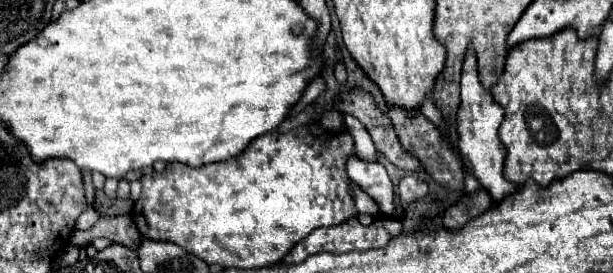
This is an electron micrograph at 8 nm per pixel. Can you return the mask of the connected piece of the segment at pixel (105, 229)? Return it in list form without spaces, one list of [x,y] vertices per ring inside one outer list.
[[[129,215],[101,217],[95,223],[95,227],[91,227],[87,231],[75,231],[71,237],[71,243],[75,247],[87,247],[97,237],[105,237],[111,243],[121,243],[123,247],[127,247],[131,251],[139,251],[139,243],[141,243],[139,229]]]

